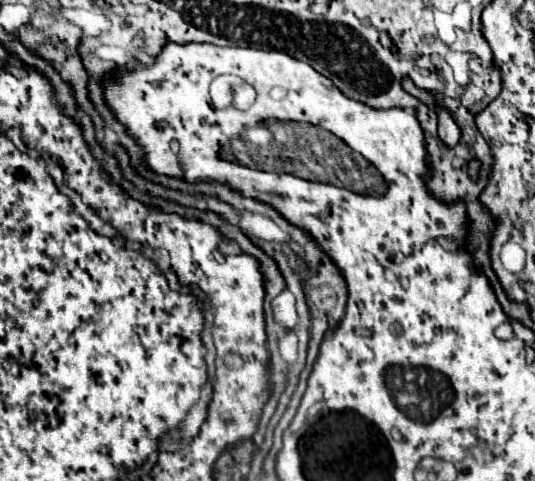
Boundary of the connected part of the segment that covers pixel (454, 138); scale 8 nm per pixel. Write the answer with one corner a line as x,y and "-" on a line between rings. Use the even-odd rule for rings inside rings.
437,107
437,113
439,113
439,123
441,123
437,135
439,136
441,143
448,147
455,147
457,143
459,143
459,137
461,137
459,127
455,125
455,121
451,119
451,115
449,115
447,109

